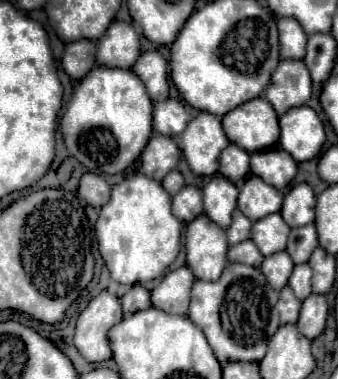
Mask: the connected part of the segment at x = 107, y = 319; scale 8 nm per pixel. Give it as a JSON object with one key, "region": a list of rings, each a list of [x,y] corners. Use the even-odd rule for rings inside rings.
{"region":[[[108,291],[98,293],[76,319],[74,345],[88,363],[102,363],[112,357],[108,347],[108,331],[122,321],[118,297]]]}

